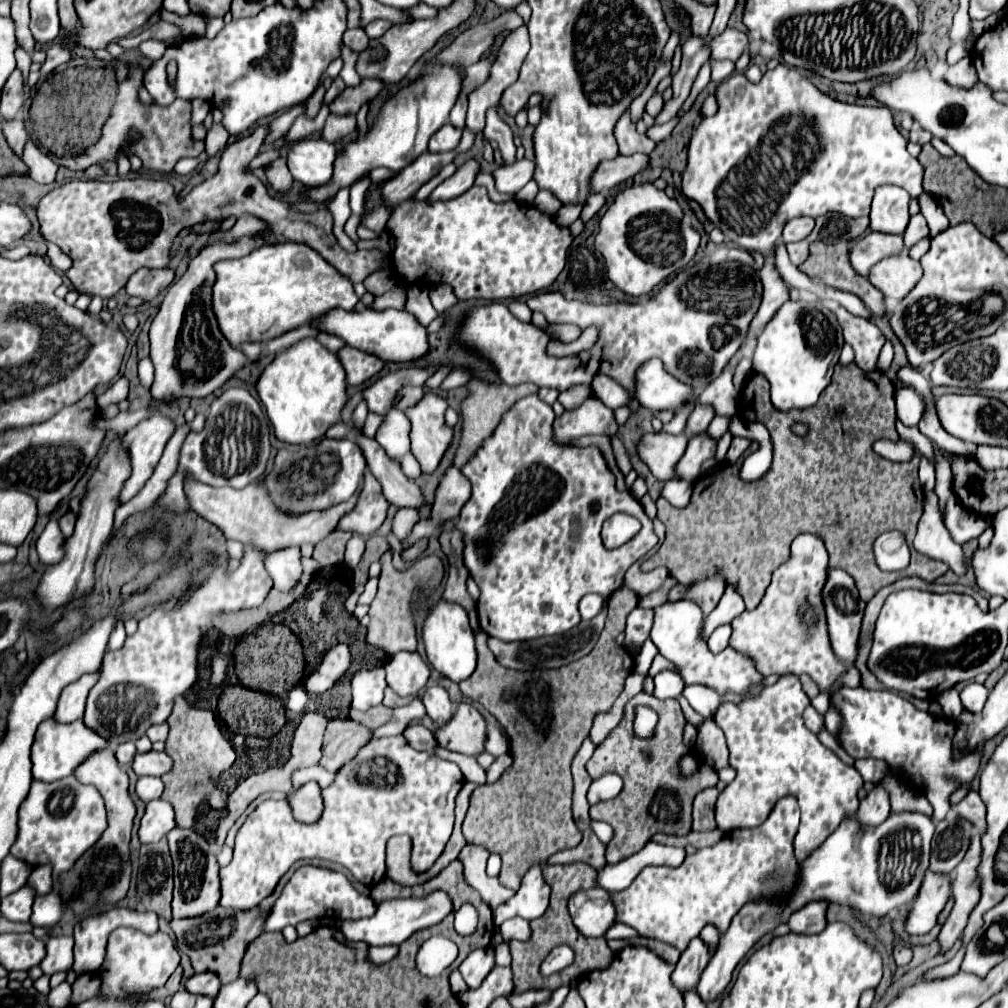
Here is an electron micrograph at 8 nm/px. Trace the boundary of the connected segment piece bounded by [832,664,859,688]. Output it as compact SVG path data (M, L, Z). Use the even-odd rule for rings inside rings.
M847 664L847 672L841 678L838 678L832 687L837 688L840 685L859 686L859 672L855 672L855 668L851 664Z

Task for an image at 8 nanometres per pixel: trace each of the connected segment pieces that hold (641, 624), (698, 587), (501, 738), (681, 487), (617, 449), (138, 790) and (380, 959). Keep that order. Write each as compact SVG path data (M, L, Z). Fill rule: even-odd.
M635 608L627 617L625 628L625 646L633 642L645 642L653 623L653 609Z
M715 574L713 578L703 578L703 580L695 582L689 588L677 584L669 594L669 602L681 600L681 598L689 598L689 600L697 602L699 608L703 610L703 614L707 616L717 606L717 602L721 600L723 590L725 590L725 580L723 580L723 576Z
M491 728L487 730L487 738L485 738L485 750L491 752L493 756L501 756L505 754L509 748L507 748L507 738L503 734L501 728Z
M669 480L665 482L665 488L663 488L663 498L667 498L673 506L685 506L691 498L691 492L693 492L693 484L687 482L687 480Z
M613 436L613 452L615 452L615 458L617 458L617 464L619 464L621 472L623 472L623 474L629 474L629 470L631 470L629 454L627 454L623 442L621 442L617 436Z
M141 776L135 784L135 794L143 800L143 802L149 802L149 800L155 800L159 798L163 792L163 782L161 778L153 778L153 776Z
M375 946L367 950L367 960L373 964L385 964L391 958L395 958L397 954L397 946Z

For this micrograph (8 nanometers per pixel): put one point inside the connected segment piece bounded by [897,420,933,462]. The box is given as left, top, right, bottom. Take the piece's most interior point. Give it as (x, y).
(913, 435)

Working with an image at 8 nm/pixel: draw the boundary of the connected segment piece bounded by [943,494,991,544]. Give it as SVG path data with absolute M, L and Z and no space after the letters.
M951 494L947 498L943 522L945 522L947 530L951 532L951 536L957 544L963 544L971 538L977 538L991 524L989 518L985 518L981 514L975 514L975 512L973 514L967 512L965 506L961 504L961 500L955 494Z

